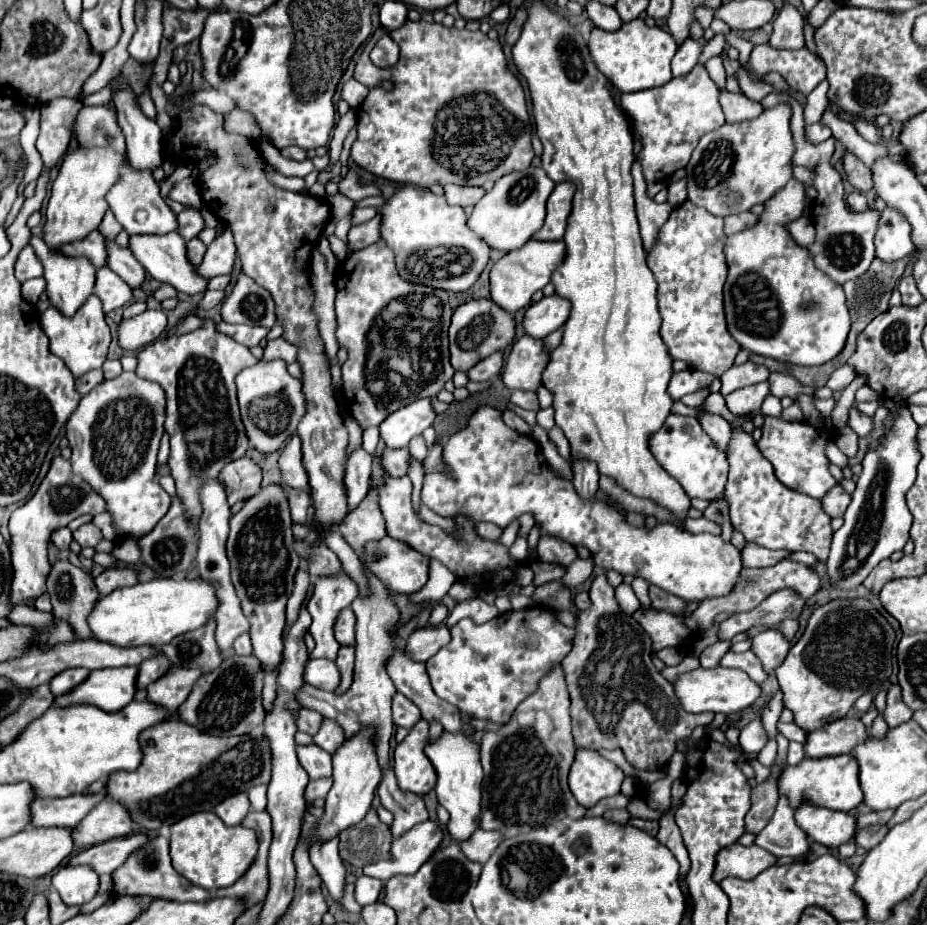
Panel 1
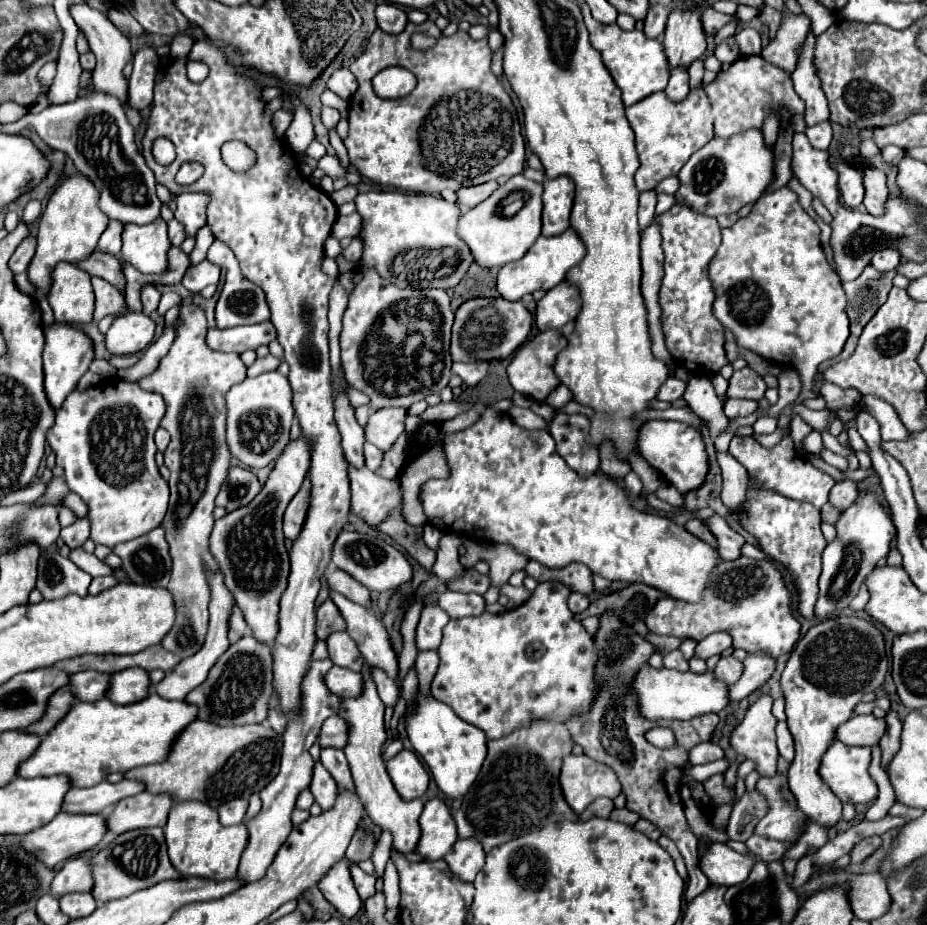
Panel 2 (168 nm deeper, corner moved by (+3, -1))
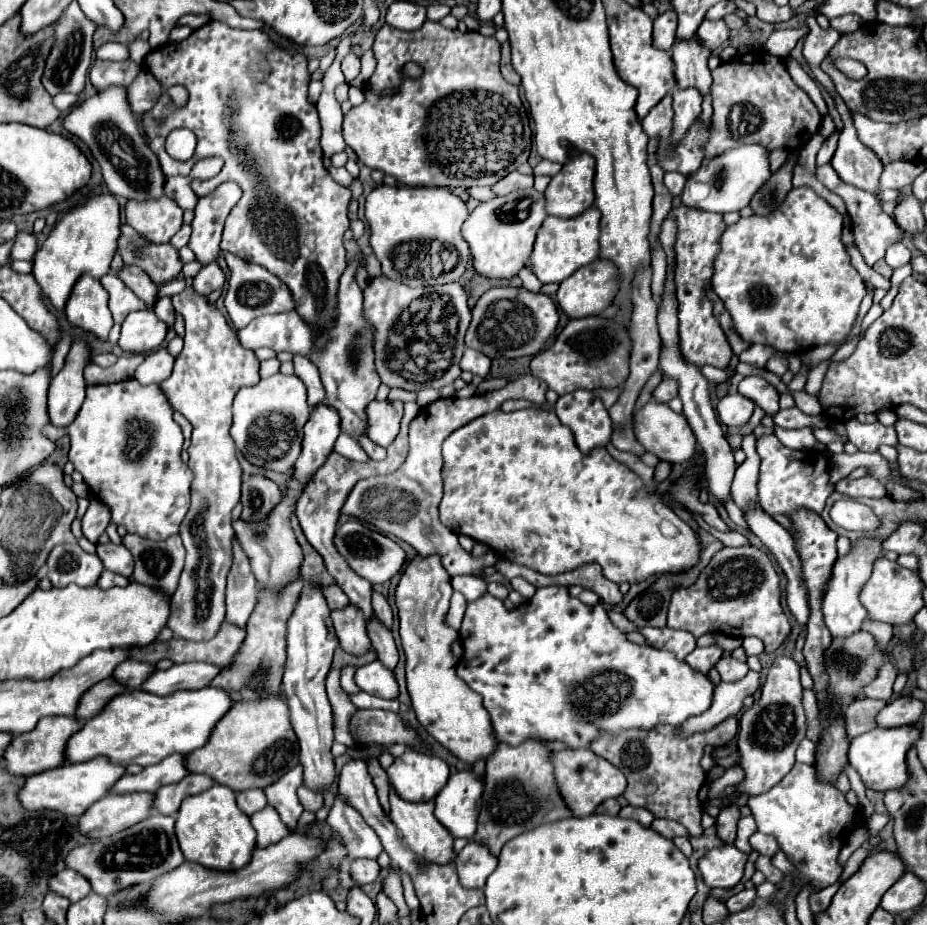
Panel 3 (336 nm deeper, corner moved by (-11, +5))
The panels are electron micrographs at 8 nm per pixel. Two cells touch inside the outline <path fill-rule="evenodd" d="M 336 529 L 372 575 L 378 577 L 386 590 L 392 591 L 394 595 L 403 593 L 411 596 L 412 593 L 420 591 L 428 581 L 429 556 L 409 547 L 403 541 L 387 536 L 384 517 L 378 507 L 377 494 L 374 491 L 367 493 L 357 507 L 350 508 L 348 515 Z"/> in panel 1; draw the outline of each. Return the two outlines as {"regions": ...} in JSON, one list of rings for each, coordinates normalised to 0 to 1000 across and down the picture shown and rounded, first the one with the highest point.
{"regions":[[[[399,531],[385,548],[378,549],[375,557],[362,571],[380,595],[392,605],[392,590],[400,584],[417,579],[414,559],[408,548],[407,534]]],[[[415,579],[410,584],[400,584],[392,590],[391,609],[401,622],[408,624],[417,639],[426,642],[443,644],[455,637],[463,625],[463,601],[456,600],[449,594],[441,591],[435,585],[428,585],[423,581]]]]}

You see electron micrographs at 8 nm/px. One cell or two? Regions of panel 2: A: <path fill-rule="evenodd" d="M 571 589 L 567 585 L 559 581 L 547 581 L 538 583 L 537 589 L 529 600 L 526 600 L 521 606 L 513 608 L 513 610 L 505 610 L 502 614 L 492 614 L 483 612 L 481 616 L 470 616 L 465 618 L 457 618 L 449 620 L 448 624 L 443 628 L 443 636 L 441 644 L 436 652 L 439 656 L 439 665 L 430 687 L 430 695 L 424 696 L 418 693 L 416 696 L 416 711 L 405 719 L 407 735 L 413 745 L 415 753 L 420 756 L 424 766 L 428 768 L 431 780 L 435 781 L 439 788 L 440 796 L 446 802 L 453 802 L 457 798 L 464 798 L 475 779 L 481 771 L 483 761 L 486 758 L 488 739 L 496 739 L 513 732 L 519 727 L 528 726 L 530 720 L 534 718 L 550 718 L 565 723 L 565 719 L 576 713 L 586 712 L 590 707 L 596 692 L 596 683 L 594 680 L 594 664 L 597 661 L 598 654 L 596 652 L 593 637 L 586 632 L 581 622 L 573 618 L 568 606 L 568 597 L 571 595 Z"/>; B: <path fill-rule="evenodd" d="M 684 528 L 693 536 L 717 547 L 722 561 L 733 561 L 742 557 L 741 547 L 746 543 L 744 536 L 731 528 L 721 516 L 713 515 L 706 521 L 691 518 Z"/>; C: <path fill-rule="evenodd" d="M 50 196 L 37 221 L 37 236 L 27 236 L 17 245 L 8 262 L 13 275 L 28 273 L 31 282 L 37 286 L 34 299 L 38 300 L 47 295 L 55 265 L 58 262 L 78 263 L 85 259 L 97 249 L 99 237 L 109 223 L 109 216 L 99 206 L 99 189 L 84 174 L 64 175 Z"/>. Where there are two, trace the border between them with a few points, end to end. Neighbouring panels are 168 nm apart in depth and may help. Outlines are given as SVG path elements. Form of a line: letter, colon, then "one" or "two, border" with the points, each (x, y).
A: two, border (430, 695), (448, 705), (462, 719), (476, 725), (488, 738)
B: two, border (706, 521), (705, 524), (715, 536), (716, 546)
C: two, border (36, 237), (36, 247), (28, 267), (28, 272)

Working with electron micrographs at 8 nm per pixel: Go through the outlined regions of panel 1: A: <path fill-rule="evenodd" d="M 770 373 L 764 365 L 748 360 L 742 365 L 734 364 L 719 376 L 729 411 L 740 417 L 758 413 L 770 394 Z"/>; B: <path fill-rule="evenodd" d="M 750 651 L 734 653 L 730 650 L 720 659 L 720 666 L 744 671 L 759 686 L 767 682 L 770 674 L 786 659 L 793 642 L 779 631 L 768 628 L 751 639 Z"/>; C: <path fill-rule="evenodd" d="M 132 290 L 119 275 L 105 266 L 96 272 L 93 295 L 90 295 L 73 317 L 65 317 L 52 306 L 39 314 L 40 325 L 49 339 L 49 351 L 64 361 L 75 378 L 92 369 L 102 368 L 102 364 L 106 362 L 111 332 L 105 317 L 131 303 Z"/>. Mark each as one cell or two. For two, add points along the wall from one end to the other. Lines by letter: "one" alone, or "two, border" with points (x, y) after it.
A: two, border (767, 382), (763, 381), (743, 386), (725, 396)
B: two, border (750, 649), (760, 662), (768, 675)
C: two, border (93, 295), (100, 300), (101, 309), (107, 315)

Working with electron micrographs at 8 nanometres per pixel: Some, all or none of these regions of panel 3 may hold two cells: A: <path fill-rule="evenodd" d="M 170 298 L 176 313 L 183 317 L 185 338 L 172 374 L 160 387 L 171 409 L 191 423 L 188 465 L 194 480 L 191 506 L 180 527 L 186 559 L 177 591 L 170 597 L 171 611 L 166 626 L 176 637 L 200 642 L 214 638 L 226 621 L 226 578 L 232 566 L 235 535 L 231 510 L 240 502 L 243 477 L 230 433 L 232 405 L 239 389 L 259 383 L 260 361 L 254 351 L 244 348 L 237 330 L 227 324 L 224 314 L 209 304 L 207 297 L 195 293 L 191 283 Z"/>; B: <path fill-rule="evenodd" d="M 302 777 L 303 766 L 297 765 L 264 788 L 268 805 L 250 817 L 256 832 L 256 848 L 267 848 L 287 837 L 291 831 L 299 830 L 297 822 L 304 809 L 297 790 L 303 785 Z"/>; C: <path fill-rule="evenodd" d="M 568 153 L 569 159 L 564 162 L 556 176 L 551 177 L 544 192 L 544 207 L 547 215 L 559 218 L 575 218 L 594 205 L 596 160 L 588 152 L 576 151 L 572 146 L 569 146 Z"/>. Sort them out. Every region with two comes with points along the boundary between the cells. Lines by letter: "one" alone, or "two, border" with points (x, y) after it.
A: one
B: two, border (268, 805), (277, 812), (280, 819), (291, 830)
C: one

